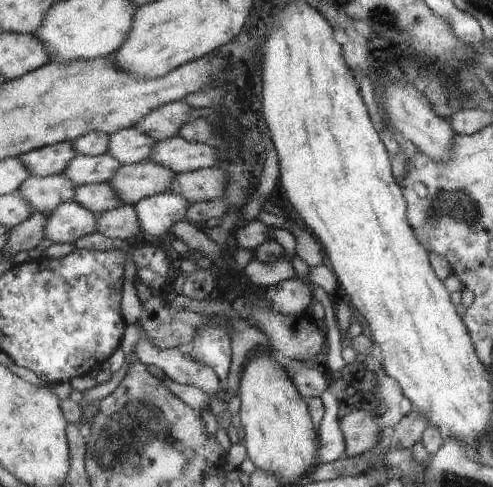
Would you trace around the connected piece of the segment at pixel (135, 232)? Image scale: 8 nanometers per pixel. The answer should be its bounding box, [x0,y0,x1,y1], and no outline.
[98,204,144,240]

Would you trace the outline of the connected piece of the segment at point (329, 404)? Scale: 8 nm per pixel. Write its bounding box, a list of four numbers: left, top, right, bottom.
[320,388,348,463]

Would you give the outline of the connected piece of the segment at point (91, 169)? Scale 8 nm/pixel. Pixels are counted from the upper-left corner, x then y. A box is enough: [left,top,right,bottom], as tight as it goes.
[66,153,122,185]

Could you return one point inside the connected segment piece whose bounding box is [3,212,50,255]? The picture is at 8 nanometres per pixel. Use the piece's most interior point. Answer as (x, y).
(33, 232)

